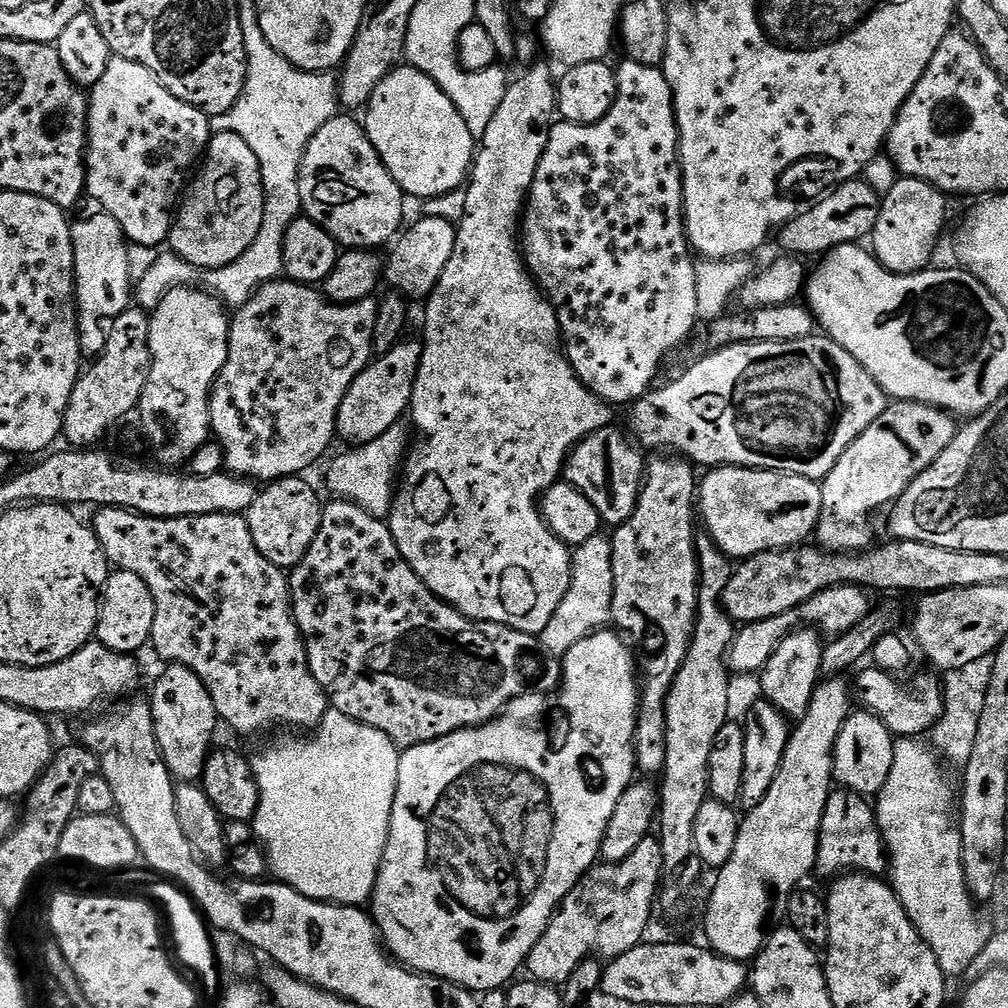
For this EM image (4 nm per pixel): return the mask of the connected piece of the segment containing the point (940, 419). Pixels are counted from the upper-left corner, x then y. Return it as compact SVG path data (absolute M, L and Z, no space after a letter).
M909 400L889 403L878 422L866 426L866 430L850 445L846 454L838 458L834 470L830 470L830 474L826 474L820 484L822 510L814 533L815 543L829 552L862 552L873 547L872 515L879 508L887 509L895 504L897 498L914 482L914 478L925 472L942 454L942 450L950 446L957 431L957 421L940 408L932 408L929 404L915 404Z

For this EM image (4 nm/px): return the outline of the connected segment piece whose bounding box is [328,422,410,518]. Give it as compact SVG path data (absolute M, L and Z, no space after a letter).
M401 422L390 426L382 438L366 442L359 446L349 447L328 468L328 488L333 497L349 500L375 516L384 518L391 513L394 499L394 485L402 468L402 461L410 451L407 423Z

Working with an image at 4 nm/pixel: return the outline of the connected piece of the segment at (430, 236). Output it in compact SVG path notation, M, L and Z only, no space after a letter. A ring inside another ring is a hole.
M421 215L419 219L417 224L409 223L391 245L392 257L387 257L383 274L389 289L399 292L401 296L412 302L427 301L438 286L442 270L446 270L446 262L450 262L450 258L454 255L457 230L457 225L446 218Z

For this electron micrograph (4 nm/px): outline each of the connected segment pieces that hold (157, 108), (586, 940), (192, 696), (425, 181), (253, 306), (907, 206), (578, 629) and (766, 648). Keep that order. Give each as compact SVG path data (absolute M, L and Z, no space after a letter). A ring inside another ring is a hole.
M113 56L106 66L106 74L102 74L102 78L98 78L98 82L92 85L88 96L87 195L89 197L93 196L100 203L97 205L116 219L118 226L122 226L125 236L132 244L141 244L142 246L159 249L161 246L168 244L168 235L172 233L174 223L174 213L182 199L182 193L185 191L194 169L201 163L204 153L208 151L208 142L213 135L212 121L205 112L190 106L190 102L182 102L182 98L174 98L174 94L170 94L170 90L166 90L166 86L162 86L162 82L158 82L156 75L150 70L146 70L146 66L142 66L138 62L130 62L121 56Z
M648 835L622 862L597 862L560 903L547 930L538 938L526 961L526 972L534 981L551 986L563 985L586 959L611 958L626 954L645 939L644 931L657 907L660 880L664 877L662 846L655 835Z
M169 663L167 667L157 678L150 695L154 734L173 781L196 782L203 777L204 759L214 748L212 739L218 725L218 705L212 697L212 689L186 664Z
M397 66L388 75L388 79L383 80L376 88L375 104L380 112L363 113L364 132L370 138L374 150L380 156L380 161L384 163L388 173L394 178L394 182L398 182L405 197L417 196L417 201L423 202L465 187L478 141L470 134L470 126L466 126L454 102L450 102L450 98L442 94L442 90L435 82L417 68Z
M281 278L263 284L256 293L240 308L235 309L228 329L228 353L226 366L216 379L212 388L212 401L210 402L210 418L212 419L212 436L215 443L224 451L224 468L234 476L243 476L253 482L271 482L284 480L287 476L300 476L311 466L315 460L324 456L324 451L331 446L332 440L337 439L336 419L338 406L342 406L342 398L346 398L346 390L358 378L358 374L373 359L372 339L374 338L374 318L376 317L375 299L359 300L353 304L333 304L323 291L306 284L297 284L295 280Z
M901 178L894 190L882 197L870 248L883 268L905 276L922 272L933 263L932 255L936 252L936 243L944 232L944 219L948 216L948 200L949 197L932 184L907 178Z
M597 534L594 538L586 538L586 542L575 545L572 552L572 581L570 590L566 590L566 598L562 598L562 606L554 610L554 618L546 622L546 630L538 637L538 644L552 655L562 658L571 648L578 646L582 638L592 636L595 632L607 629L612 619L612 599L614 598L614 562L612 561L612 542L607 535Z
M839 584L837 588L827 588L814 598L800 605L798 611L778 614L769 620L745 624L737 631L732 649L728 651L728 667L733 673L753 672L759 673L766 666L766 662L774 654L782 640L785 640L793 630L803 621L805 625L815 626L821 633L841 634L853 627L870 611L865 589L855 584ZM800 616L804 620L800 620Z

